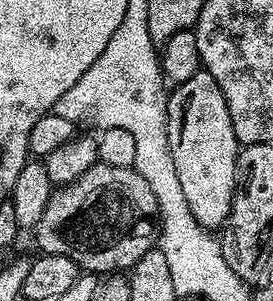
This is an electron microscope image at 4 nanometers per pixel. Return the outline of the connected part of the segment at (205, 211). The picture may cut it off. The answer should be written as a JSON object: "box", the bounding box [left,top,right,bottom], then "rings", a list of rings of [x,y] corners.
{"box":[167,71,239,230],"rings":[[[207,71],[196,72],[187,82],[176,85],[168,93],[167,134],[171,142],[171,158],[183,185],[183,194],[195,222],[210,230],[217,230],[229,218],[233,196],[239,187],[237,158],[239,145],[231,126],[231,114],[219,90],[219,82]]]}

